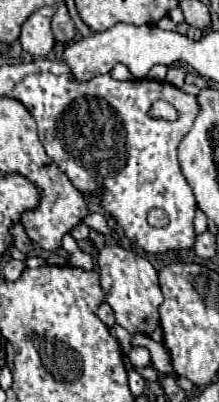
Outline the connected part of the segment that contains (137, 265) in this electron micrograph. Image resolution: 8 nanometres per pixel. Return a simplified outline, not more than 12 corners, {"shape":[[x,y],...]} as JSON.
{"shape":[[104,246],[100,286],[116,324],[152,334],[164,302],[154,266]]}

